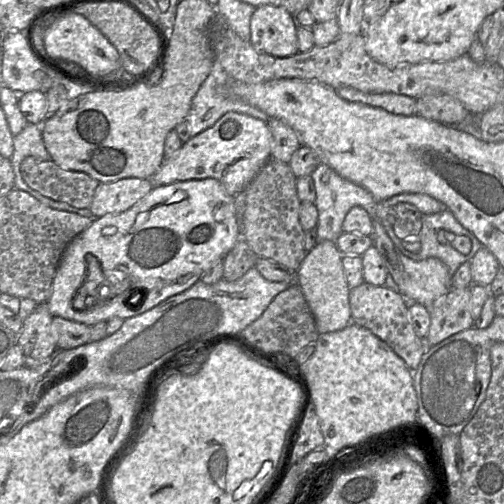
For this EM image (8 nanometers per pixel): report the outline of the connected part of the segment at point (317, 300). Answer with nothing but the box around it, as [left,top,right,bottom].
[296,241,351,334]

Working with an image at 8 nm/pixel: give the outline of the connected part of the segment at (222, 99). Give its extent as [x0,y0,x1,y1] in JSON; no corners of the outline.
[186,58,270,137]

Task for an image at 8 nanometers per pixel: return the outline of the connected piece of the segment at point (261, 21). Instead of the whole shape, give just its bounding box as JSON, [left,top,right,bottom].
[250,5,299,57]

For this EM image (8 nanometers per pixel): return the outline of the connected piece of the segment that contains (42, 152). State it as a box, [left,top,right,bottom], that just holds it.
[10,123,95,219]

